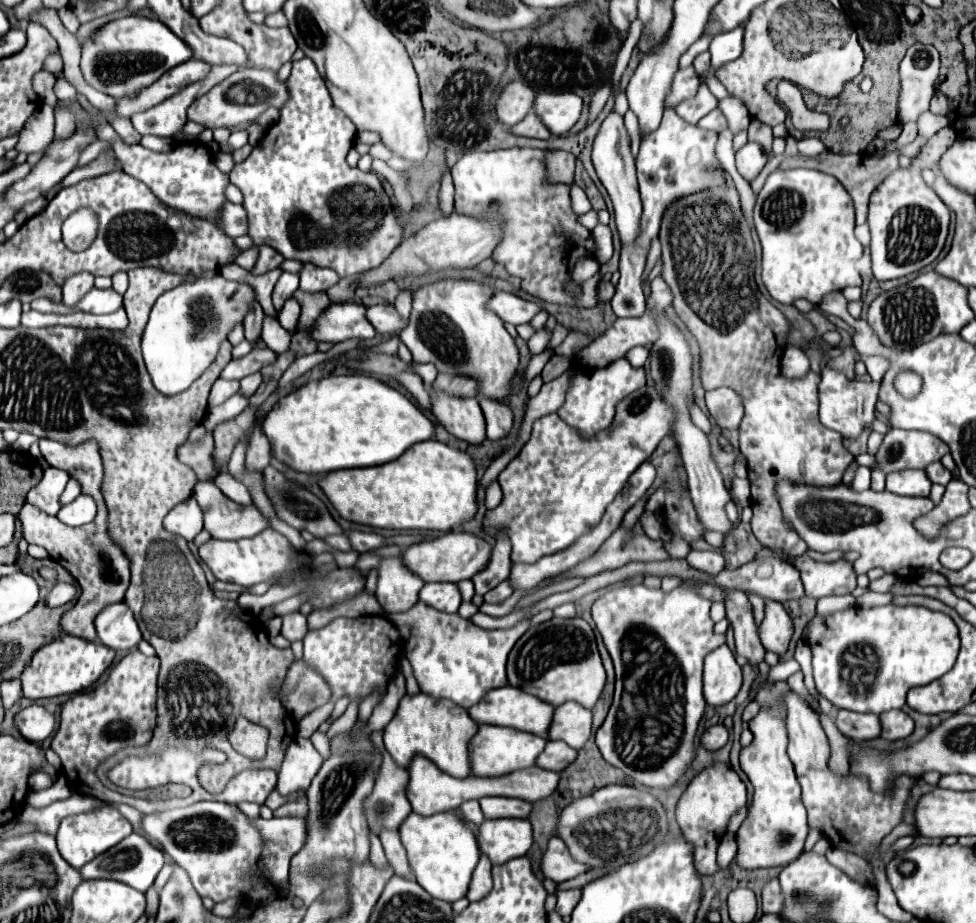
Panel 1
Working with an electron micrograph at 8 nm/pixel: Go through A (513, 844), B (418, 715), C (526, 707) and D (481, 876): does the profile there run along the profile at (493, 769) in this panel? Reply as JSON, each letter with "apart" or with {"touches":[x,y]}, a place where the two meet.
{"A":"apart","B":{"touches":[469,750]},"C":{"touches":[515,729]},"D":"apart"}

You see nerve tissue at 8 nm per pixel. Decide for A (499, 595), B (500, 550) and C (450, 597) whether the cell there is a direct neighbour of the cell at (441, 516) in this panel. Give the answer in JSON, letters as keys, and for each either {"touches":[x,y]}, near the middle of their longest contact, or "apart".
{"A":"apart","B":"apart","C":"apart"}

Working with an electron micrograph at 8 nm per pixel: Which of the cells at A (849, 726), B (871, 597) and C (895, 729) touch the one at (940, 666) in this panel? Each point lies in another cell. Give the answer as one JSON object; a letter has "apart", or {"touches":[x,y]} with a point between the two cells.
{"A":{"touches":[846,709]},"B":{"touches":[873,605]},"C":{"touches":[890,710]}}

